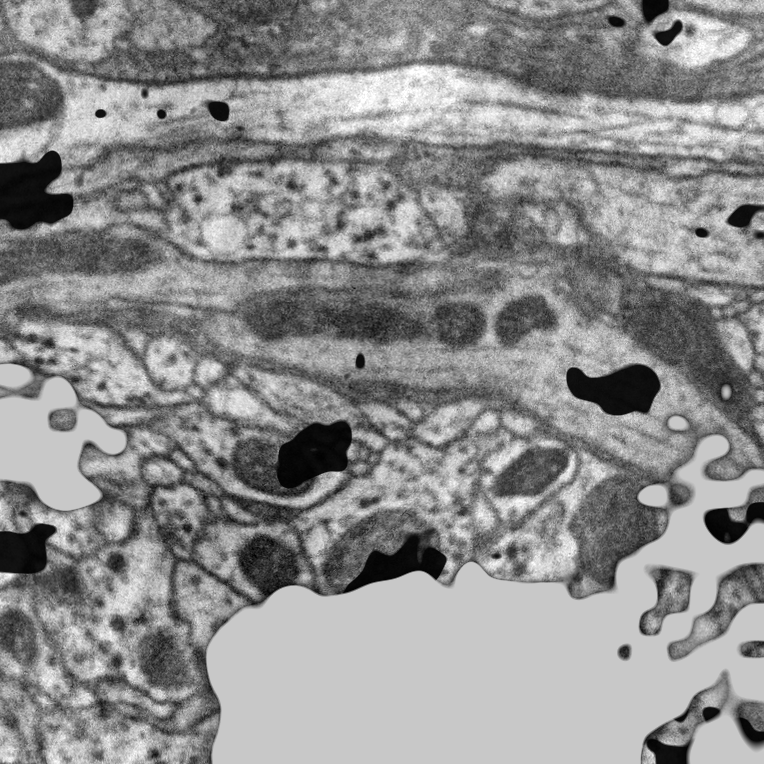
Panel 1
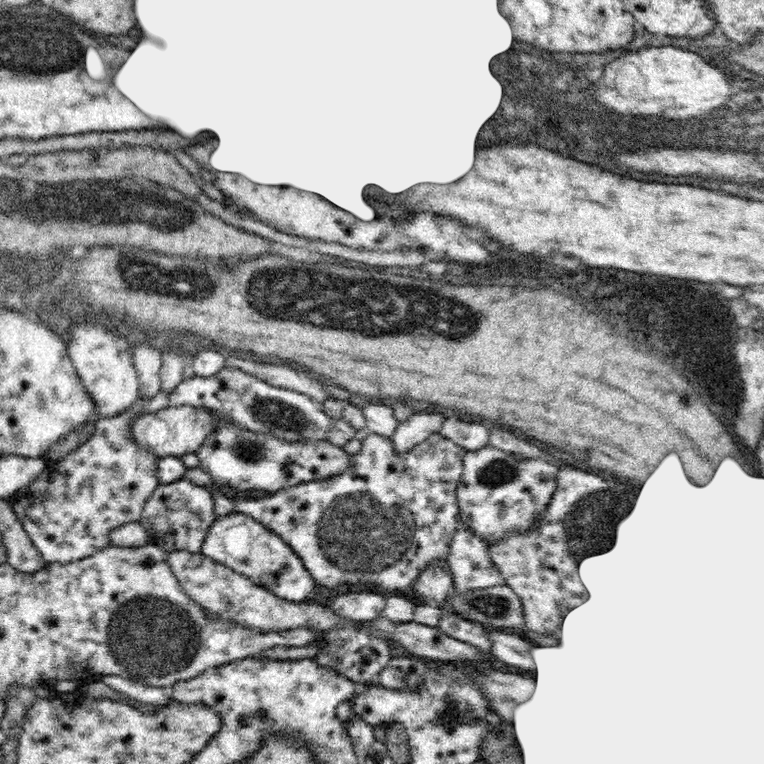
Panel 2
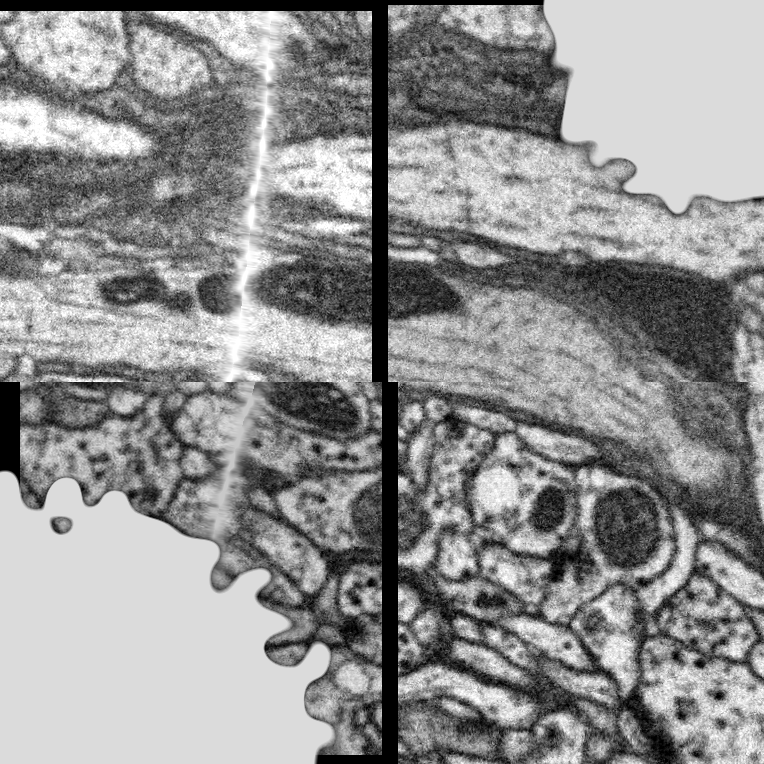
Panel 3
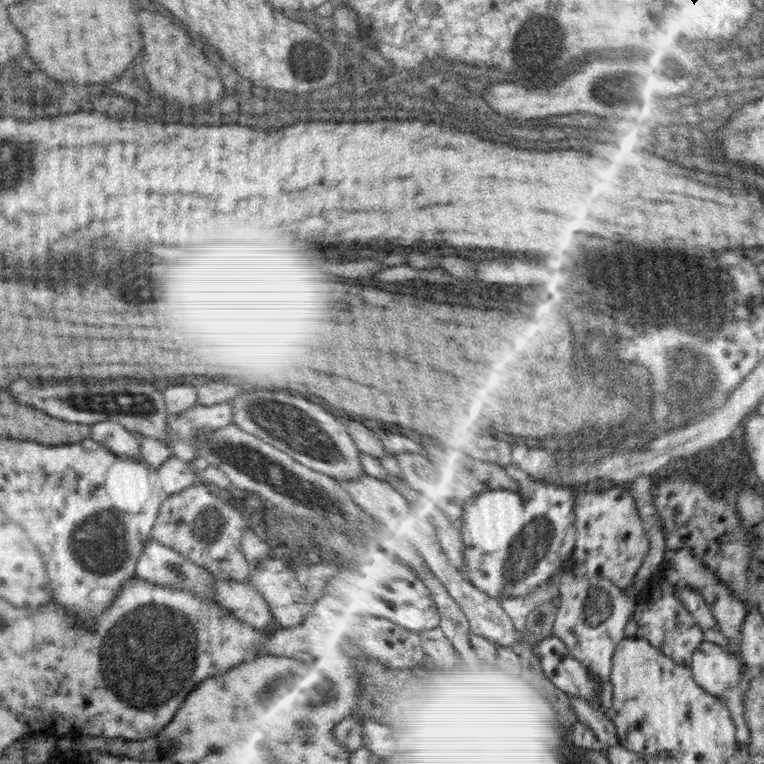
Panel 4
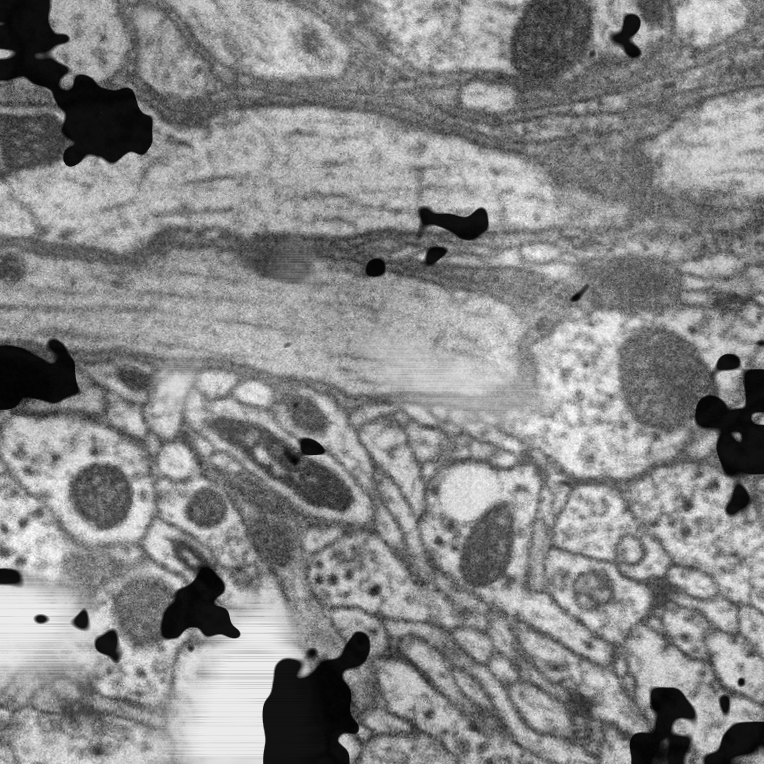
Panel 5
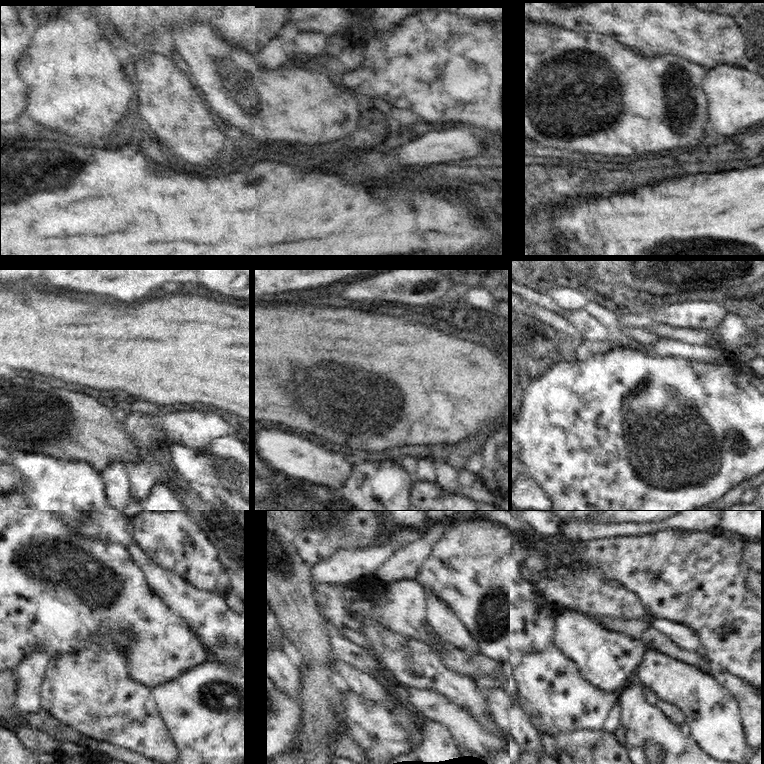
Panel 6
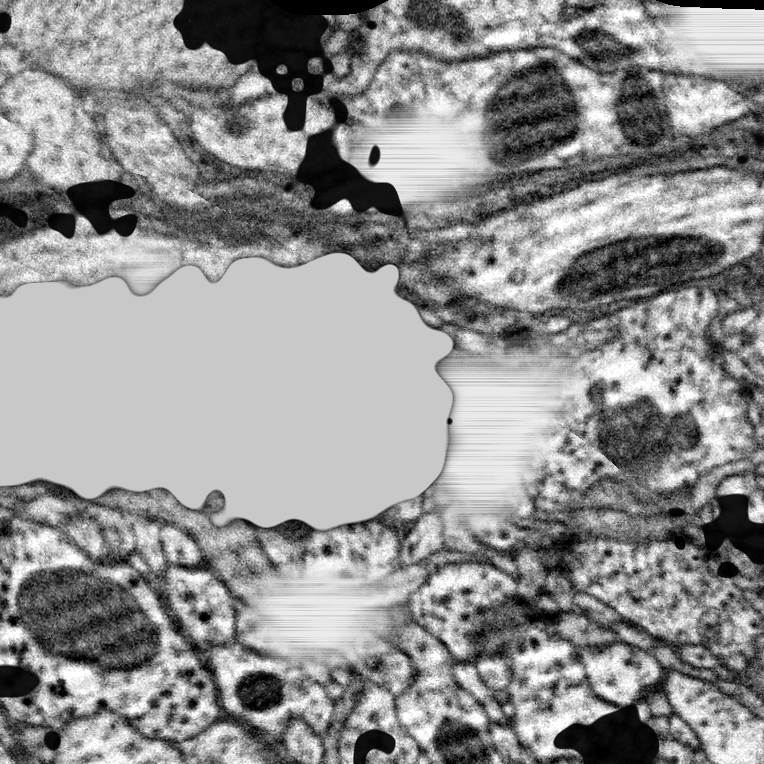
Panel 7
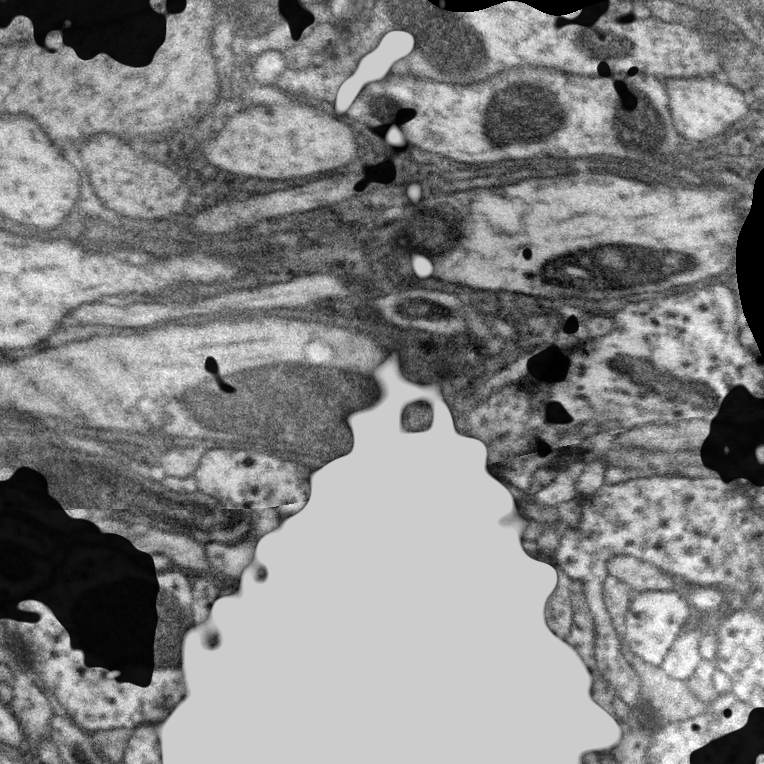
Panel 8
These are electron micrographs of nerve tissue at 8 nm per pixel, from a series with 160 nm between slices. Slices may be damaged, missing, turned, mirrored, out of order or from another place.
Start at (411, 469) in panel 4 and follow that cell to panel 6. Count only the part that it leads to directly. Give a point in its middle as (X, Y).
(430, 505)

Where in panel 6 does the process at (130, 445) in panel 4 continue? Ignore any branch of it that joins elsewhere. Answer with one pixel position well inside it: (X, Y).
(116, 478)

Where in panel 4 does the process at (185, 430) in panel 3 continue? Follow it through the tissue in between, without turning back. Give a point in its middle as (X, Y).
(182, 428)

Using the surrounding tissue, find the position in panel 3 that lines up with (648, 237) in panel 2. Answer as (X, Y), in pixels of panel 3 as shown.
(655, 231)

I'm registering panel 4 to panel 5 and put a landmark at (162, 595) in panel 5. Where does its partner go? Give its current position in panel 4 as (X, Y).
(167, 632)

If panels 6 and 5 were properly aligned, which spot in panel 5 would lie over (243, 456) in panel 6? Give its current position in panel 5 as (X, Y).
(257, 417)

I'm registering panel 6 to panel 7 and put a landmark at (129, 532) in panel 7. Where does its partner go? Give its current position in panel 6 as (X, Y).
(121, 505)

